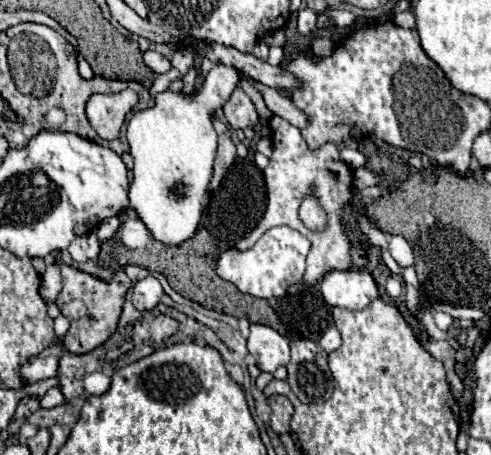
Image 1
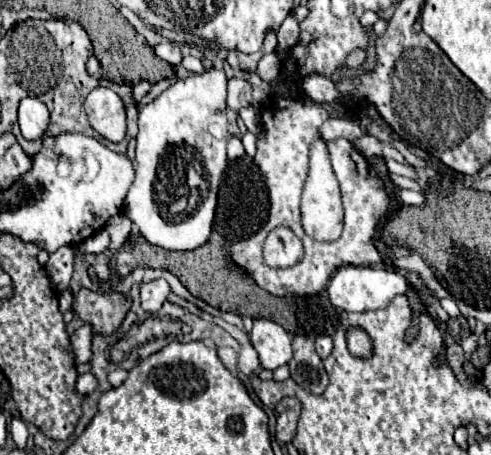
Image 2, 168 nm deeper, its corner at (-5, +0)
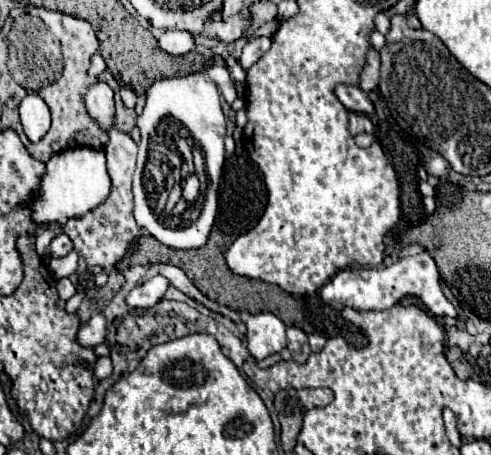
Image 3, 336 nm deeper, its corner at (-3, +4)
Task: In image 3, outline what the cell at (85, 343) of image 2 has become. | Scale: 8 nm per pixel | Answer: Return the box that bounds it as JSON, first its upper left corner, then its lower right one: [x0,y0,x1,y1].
[79,312,107,346]

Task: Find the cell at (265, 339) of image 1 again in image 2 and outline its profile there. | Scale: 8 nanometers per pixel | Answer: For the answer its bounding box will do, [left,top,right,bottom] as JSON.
[249,318,293,370]

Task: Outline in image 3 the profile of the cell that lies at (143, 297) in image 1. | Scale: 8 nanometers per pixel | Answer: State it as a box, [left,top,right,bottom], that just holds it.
[127,276,169,308]

